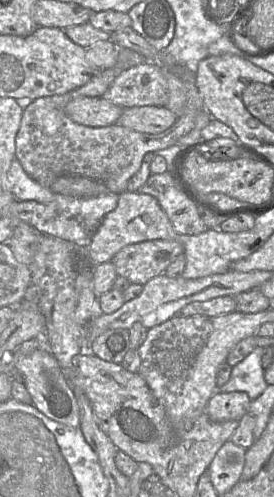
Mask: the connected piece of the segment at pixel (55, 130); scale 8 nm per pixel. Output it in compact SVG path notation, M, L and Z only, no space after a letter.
M117 66L98 70L83 86L64 94L40 97L24 103L20 128L16 135L16 159L20 162L25 172L40 185L50 188L54 180L62 175L79 175L102 182L109 191L120 194L127 189L130 178L138 172L143 157L148 152L156 152L176 145L178 139L188 134L195 126L196 117L205 110L203 99L194 82L183 81L187 102L182 115L167 130L159 134L146 134L123 127L118 124L106 127L90 127L74 122L65 112L67 104L79 97L102 97L109 89L115 78L124 70Z

